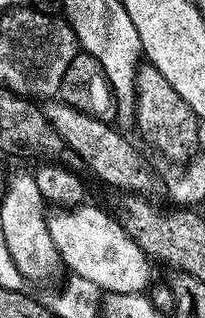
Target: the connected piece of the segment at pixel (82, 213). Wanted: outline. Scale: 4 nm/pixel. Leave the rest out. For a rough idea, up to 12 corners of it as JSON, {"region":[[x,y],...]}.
{"region":[[97,205],[57,207],[51,239],[72,276],[142,293],[149,257]]}

